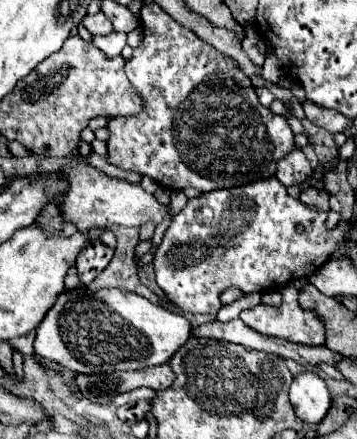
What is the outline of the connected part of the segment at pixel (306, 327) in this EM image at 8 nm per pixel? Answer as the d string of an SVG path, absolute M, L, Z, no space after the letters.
M293 282L285 284L281 287L282 304L273 308L273 306L255 306L249 310L241 312L241 320L251 326L253 330L257 330L259 334L265 336L277 336L277 338L285 338L291 342L299 342L299 344L311 344L311 346L321 346L325 342L325 328L319 316L315 316L313 312L305 312L299 308L298 295L299 290L295 287Z

